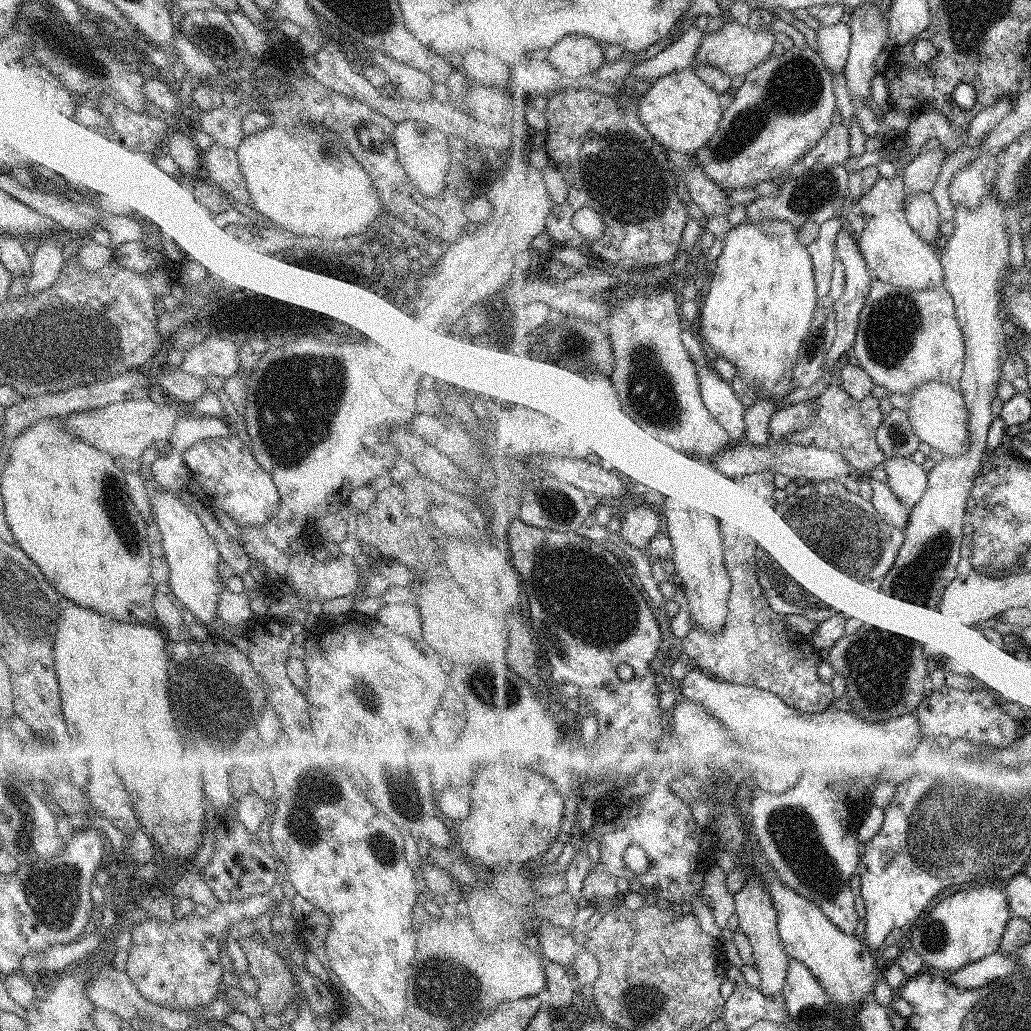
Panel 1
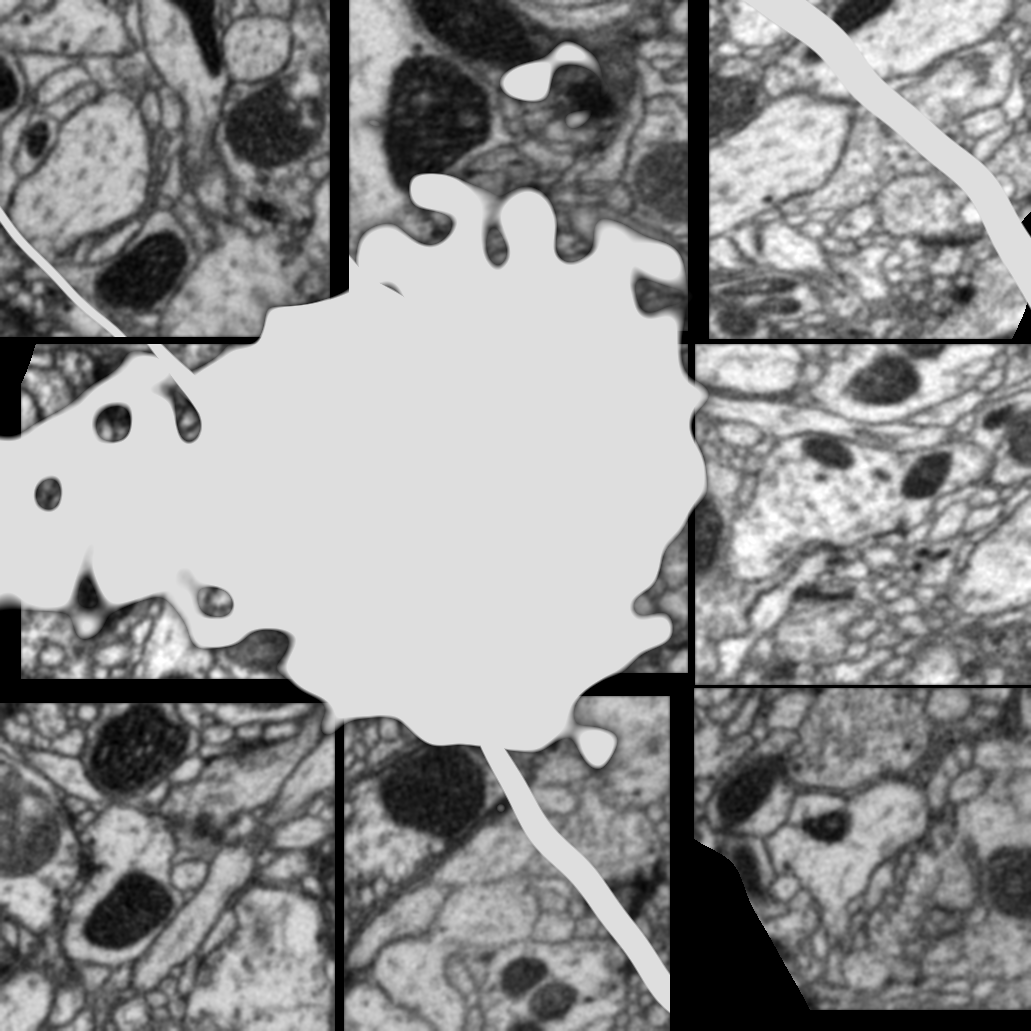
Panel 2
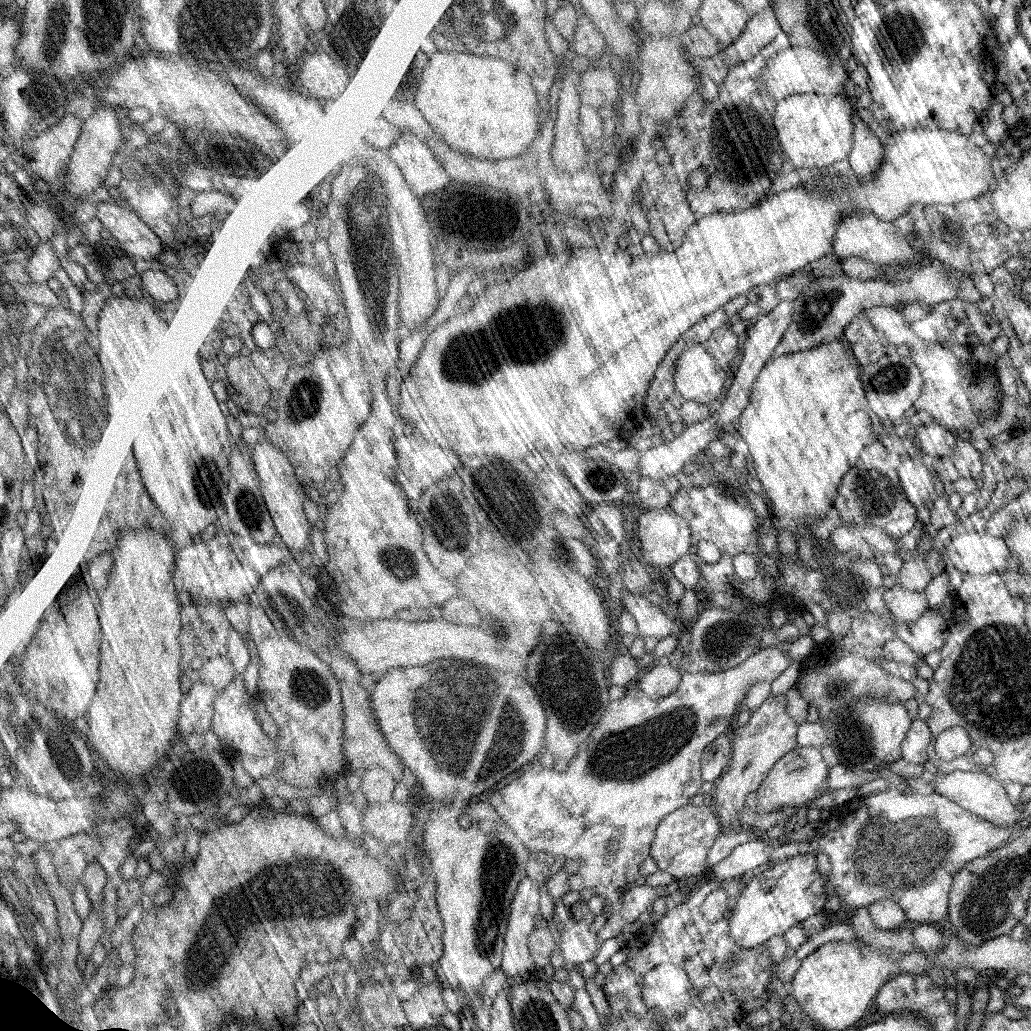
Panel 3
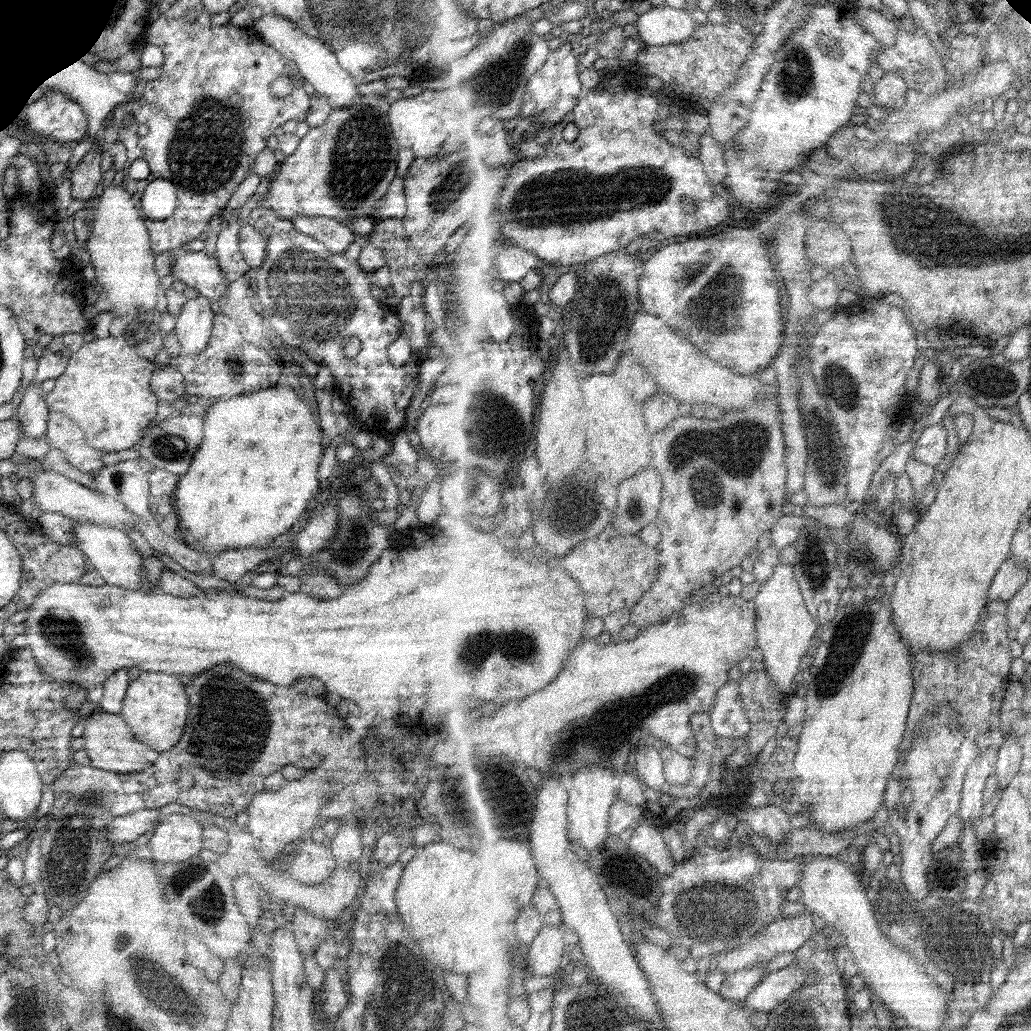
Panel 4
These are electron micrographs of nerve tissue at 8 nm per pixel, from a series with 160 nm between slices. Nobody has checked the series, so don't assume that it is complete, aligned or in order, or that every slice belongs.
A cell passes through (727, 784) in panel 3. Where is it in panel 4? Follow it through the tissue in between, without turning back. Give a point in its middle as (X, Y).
(439, 196)

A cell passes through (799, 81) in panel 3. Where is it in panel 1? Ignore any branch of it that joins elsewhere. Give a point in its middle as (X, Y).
(737, 49)

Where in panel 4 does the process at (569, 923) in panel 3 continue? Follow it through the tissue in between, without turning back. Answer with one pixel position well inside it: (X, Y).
(662, 23)

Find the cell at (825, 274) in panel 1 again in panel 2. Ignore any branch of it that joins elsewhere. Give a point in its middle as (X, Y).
(66, 104)

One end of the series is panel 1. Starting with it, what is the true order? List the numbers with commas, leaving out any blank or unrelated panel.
1, 2, 4, 3

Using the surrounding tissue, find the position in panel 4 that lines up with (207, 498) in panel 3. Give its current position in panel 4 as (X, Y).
(862, 615)

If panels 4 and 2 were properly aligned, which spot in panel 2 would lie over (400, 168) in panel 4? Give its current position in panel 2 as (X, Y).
(158, 799)

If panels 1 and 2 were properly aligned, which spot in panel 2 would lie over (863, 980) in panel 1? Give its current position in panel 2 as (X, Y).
(8, 985)

